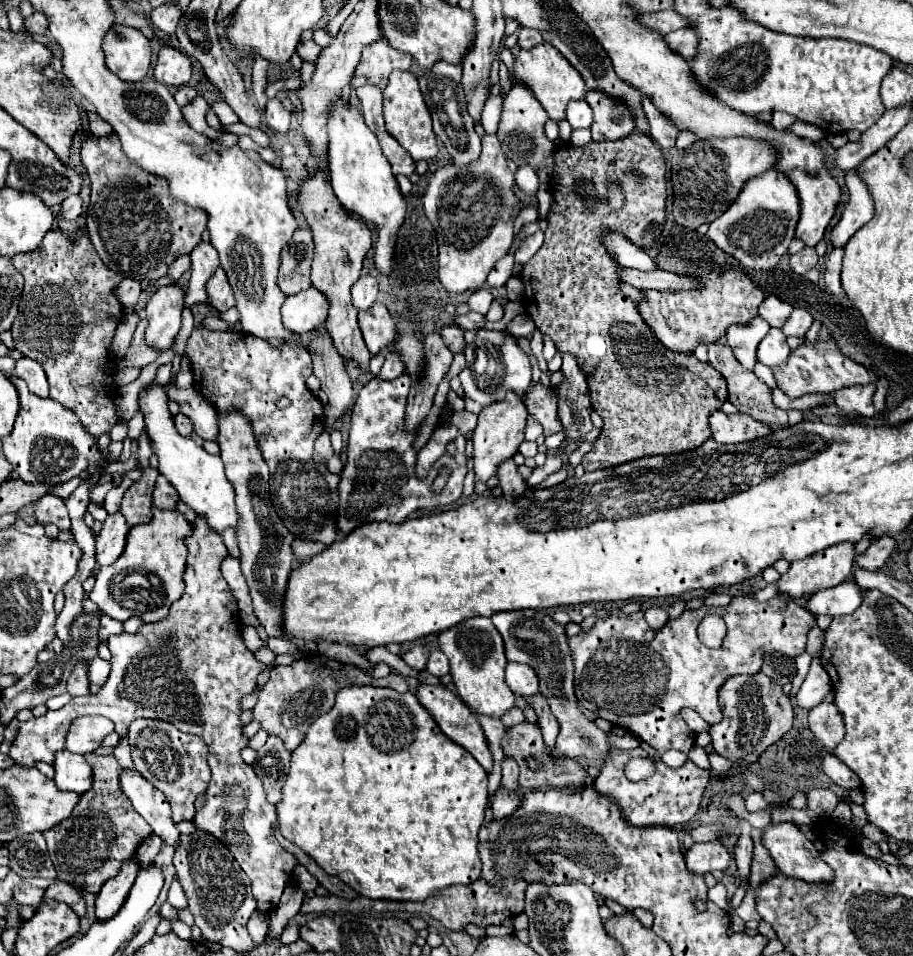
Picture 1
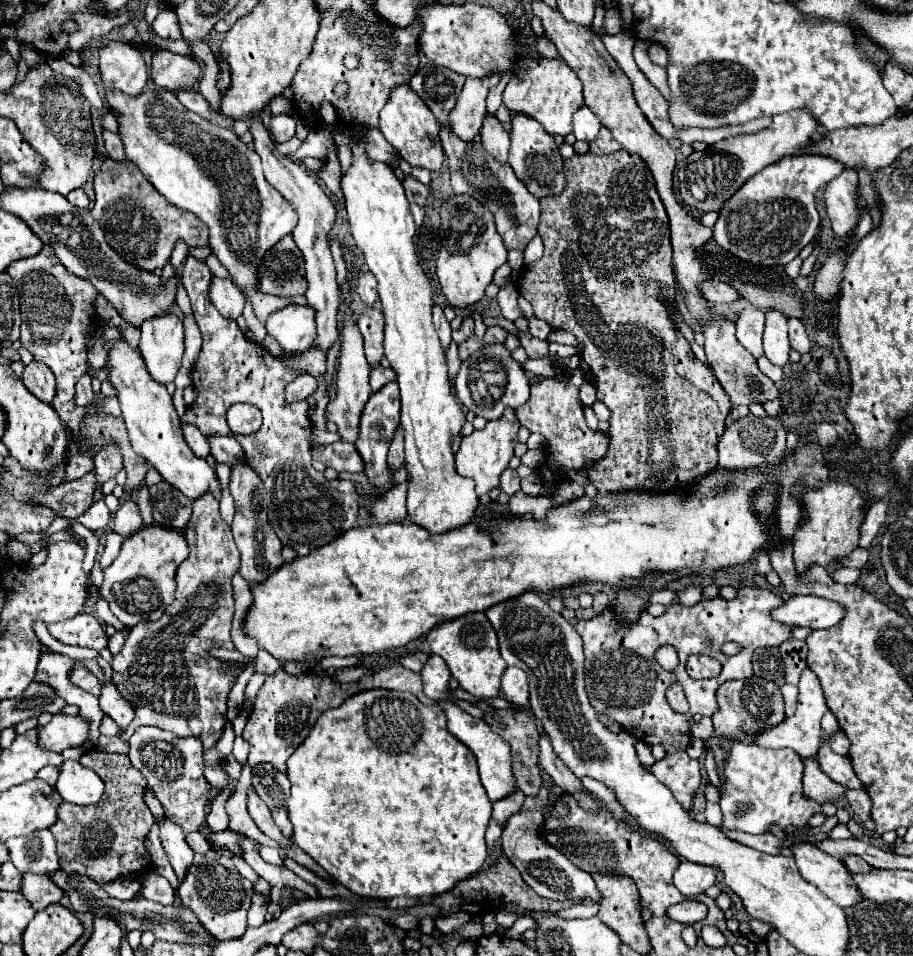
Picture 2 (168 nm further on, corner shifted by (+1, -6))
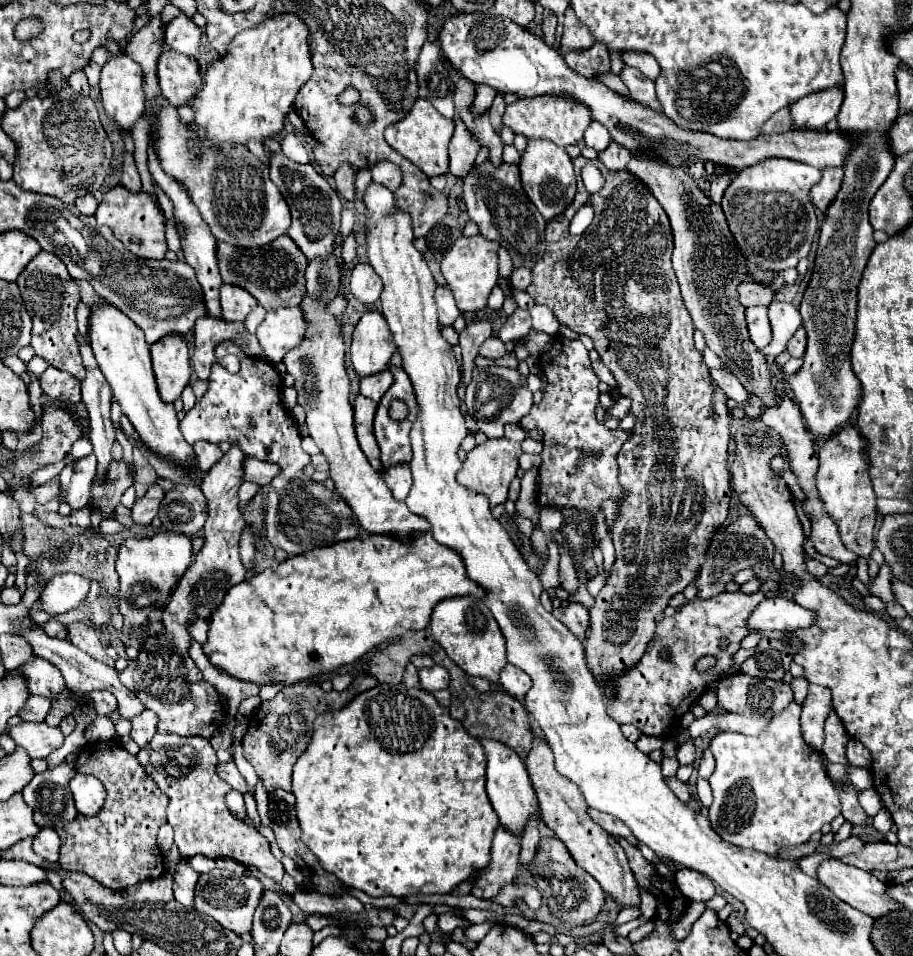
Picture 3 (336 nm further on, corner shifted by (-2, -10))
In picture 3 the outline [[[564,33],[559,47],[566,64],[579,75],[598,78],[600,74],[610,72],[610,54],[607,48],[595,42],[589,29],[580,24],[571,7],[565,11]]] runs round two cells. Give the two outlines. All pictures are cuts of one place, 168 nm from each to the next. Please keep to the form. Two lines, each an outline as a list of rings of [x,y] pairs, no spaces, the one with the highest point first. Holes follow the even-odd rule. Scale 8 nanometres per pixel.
[[[571,7],[565,11],[563,20],[564,33],[562,34],[559,47],[560,54],[571,52],[582,52],[594,45],[594,36],[589,33],[589,29],[580,24]]]
[[[599,42],[582,52],[565,53],[563,57],[572,70],[587,78],[598,78],[600,74],[610,72],[610,54]]]

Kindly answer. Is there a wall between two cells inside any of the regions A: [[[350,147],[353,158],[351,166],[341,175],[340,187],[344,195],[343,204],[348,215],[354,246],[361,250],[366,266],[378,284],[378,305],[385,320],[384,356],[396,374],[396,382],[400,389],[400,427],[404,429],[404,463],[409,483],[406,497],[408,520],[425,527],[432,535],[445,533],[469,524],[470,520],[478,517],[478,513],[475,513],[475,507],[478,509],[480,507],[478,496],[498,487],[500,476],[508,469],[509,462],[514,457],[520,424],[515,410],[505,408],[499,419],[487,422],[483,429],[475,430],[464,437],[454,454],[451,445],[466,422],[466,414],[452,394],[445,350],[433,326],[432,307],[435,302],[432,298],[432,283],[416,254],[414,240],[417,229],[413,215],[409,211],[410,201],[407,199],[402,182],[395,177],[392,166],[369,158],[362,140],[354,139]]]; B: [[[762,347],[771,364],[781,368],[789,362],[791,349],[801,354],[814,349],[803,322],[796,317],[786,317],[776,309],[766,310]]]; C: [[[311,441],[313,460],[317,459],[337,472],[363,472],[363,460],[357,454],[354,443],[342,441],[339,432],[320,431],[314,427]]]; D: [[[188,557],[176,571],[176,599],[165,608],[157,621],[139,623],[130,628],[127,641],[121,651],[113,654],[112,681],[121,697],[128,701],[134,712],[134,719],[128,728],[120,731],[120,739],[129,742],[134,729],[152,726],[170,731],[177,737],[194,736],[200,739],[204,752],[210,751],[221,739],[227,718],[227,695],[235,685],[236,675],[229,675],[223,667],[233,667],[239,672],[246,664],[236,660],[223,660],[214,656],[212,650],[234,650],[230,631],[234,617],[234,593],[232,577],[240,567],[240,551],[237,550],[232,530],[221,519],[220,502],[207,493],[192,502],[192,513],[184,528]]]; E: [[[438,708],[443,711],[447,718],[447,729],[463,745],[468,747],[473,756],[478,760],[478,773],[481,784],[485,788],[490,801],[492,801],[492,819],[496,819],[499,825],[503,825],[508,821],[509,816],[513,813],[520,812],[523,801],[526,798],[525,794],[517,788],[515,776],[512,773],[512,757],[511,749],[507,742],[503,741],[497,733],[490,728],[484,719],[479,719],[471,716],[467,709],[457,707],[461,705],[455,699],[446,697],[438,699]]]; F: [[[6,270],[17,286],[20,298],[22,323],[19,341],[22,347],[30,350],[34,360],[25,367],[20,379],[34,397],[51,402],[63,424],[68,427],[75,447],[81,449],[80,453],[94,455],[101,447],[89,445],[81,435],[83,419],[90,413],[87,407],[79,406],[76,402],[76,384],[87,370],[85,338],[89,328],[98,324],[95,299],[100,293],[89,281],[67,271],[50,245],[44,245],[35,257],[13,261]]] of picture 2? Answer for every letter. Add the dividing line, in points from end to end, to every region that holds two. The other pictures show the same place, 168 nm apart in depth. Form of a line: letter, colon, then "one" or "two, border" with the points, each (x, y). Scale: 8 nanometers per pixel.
A: two, border (454, 454), (456, 471), (473, 482), (474, 493), (477, 496)
B: two, border (788, 317), (787, 337), (792, 348)
C: two, border (340, 440), (326, 443), (312, 446)
D: one
E: two, border (516, 787), (511, 793), (492, 802)
F: two, border (34, 360), (42, 362), (54, 376), (55, 392), (51, 401)

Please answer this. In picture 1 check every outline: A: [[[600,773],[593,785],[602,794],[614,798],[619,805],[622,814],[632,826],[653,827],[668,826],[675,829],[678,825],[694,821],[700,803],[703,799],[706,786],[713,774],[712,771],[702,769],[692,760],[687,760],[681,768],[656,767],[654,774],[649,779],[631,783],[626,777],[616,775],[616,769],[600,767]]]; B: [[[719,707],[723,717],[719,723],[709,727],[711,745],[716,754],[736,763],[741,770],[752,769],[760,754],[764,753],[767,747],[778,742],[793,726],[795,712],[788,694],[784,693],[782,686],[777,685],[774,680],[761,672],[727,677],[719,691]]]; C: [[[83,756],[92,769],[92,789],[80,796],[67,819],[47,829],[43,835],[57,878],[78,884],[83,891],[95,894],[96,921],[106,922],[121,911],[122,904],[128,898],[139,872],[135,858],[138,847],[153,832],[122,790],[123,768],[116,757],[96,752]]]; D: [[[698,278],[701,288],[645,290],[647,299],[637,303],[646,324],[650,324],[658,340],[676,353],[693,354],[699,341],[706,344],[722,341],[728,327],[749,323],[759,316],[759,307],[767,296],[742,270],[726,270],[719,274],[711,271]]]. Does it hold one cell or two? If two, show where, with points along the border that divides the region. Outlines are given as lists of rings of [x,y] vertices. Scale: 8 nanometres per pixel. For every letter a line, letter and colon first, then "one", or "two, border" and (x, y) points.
A: one
B: one
C: two, border (134, 857), (128, 858), (121, 865), (118, 872), (99, 889), (97, 894)
D: one

